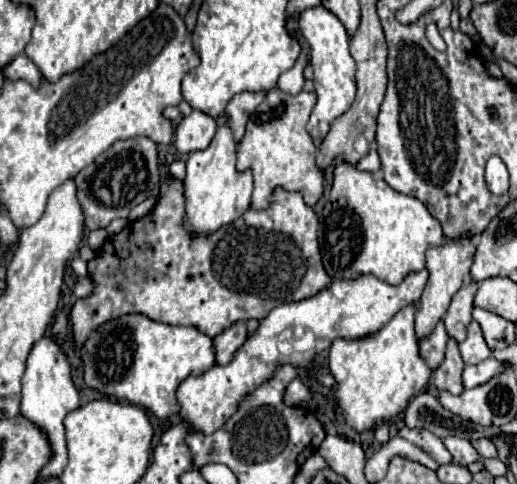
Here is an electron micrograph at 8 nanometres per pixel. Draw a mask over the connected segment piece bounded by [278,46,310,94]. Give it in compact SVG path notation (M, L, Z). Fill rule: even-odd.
M304 46L304 50L302 50L300 58L296 60L296 64L280 76L280 80L278 80L280 90L284 90L288 94L298 94L302 90L302 86L304 86L304 66L306 66L308 56L310 56L310 52Z

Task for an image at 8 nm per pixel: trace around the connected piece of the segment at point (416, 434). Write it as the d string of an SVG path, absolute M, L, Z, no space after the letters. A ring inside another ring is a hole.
M404 426L404 428L400 428L398 430L398 436L400 438L406 438L408 442L412 442L412 444L416 444L416 446L420 446L424 452L428 452L438 464L448 464L448 462L452 462L452 456L448 454L448 450L446 450L446 446L442 444L442 440L440 438L436 438L432 432L428 432L428 430L418 430L418 428L408 428L408 426Z

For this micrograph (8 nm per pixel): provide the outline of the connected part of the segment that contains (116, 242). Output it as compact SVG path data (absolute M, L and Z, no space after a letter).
M168 176L160 184L160 196L154 210L144 218L130 222L122 232L114 234L112 240L108 238L88 262L88 274L94 290L88 298L78 298L70 310L76 350L84 346L92 330L96 330L100 324L126 314L142 314L164 324L196 326L214 338L236 320L262 320L272 308L292 300L312 298L332 284L332 278L326 274L320 258L318 218L298 192L286 192L278 188L272 192L268 208L248 208L234 222L208 236L194 238L188 236L184 226L184 206L184 182Z

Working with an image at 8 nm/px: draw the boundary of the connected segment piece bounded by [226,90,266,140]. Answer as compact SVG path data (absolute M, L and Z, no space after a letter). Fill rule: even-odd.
M240 92L236 94L230 102L228 102L228 118L230 118L230 126L234 130L234 136L236 140L242 138L244 134L244 128L246 128L246 122L252 114L252 110L256 110L256 106L266 98L266 92Z

